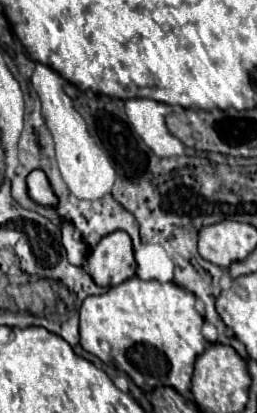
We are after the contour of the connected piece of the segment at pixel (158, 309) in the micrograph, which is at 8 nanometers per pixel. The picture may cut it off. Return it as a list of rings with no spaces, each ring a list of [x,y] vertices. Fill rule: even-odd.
[[[131,277],[111,287],[103,295],[87,297],[79,309],[81,347],[97,355],[103,363],[115,365],[117,369],[125,371],[133,379],[133,383],[147,393],[151,393],[155,387],[173,387],[183,397],[189,397],[195,357],[205,351],[205,337],[201,333],[201,327],[203,317],[195,309],[193,293],[181,289],[175,283],[143,281],[139,277]]]

